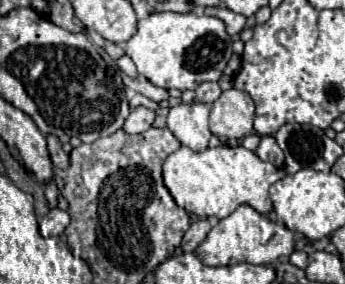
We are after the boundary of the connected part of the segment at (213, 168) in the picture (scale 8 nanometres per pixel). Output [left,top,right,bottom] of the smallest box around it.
[164,145,282,217]

